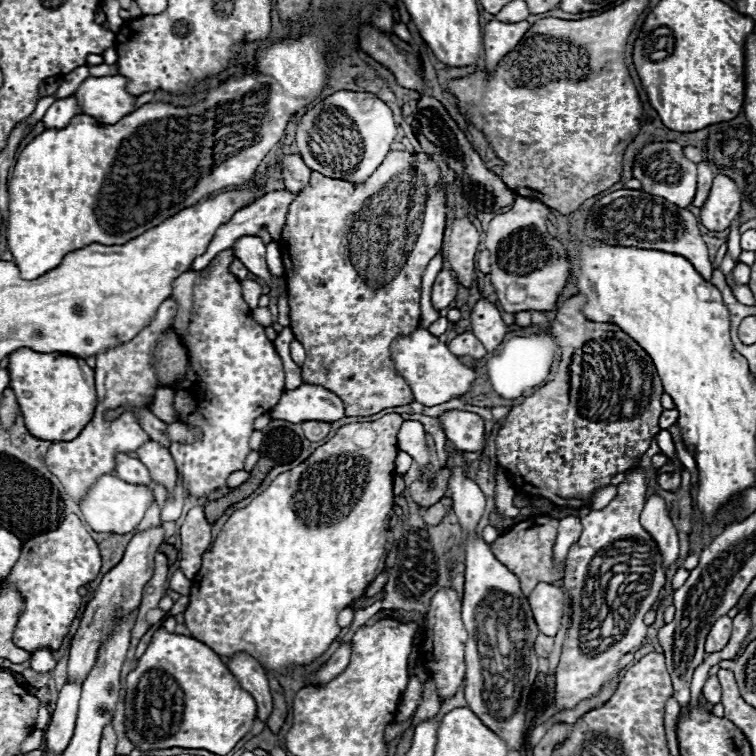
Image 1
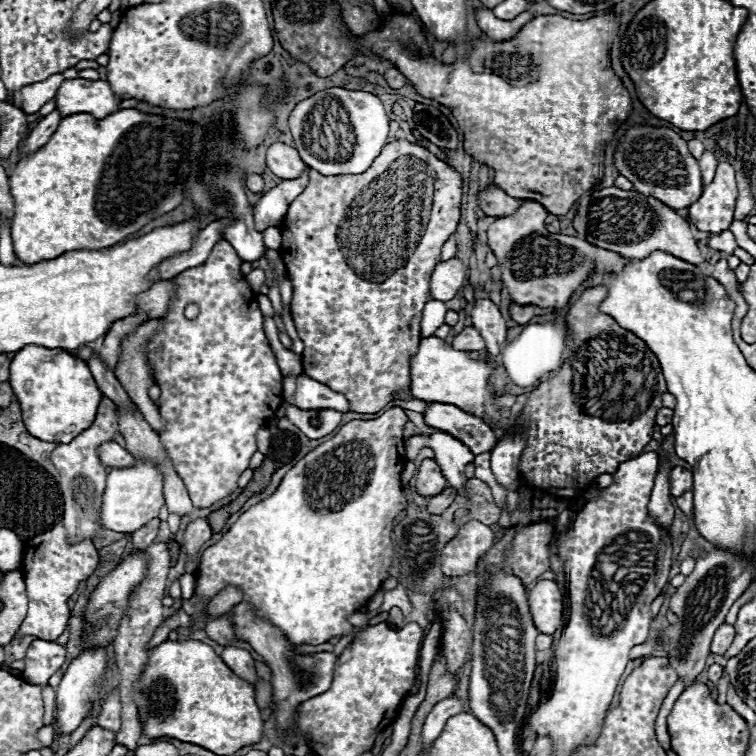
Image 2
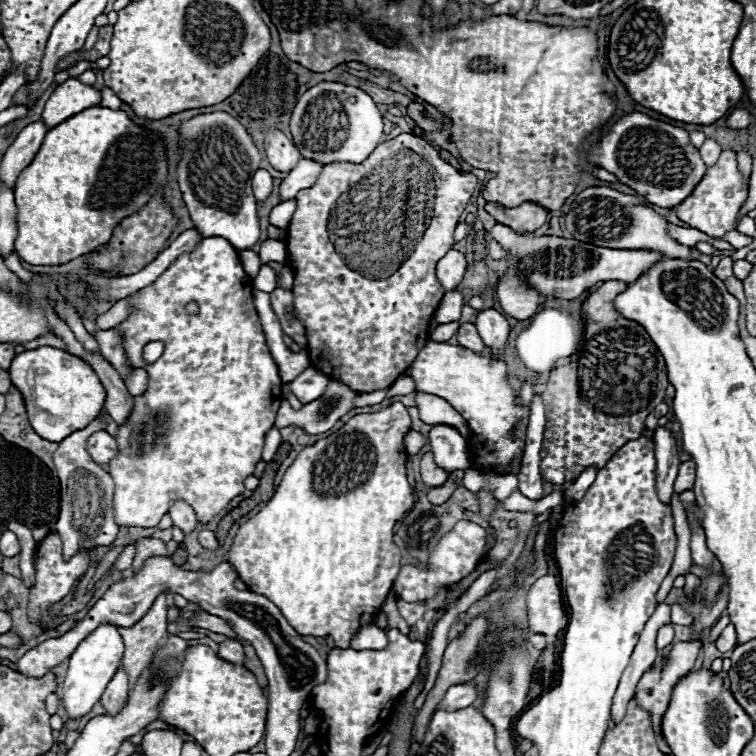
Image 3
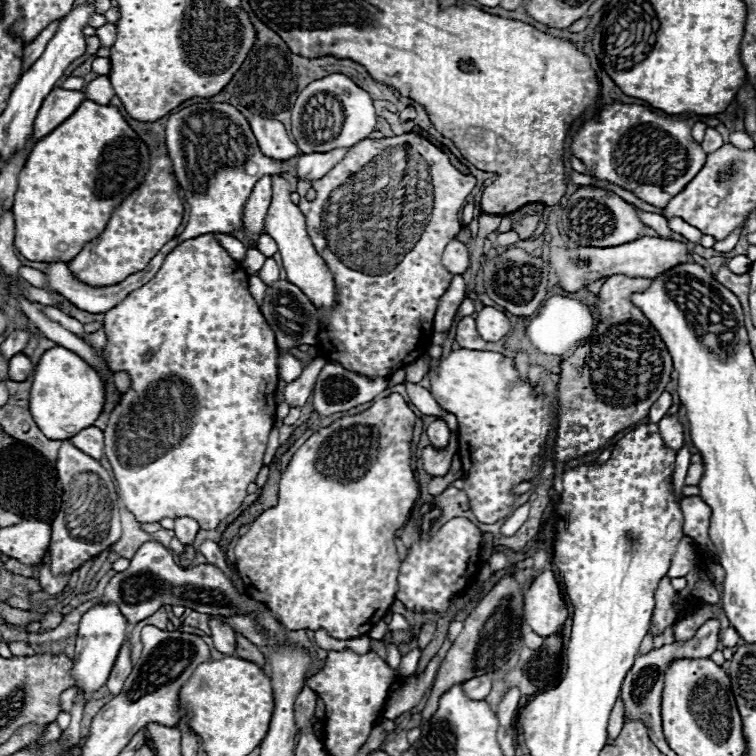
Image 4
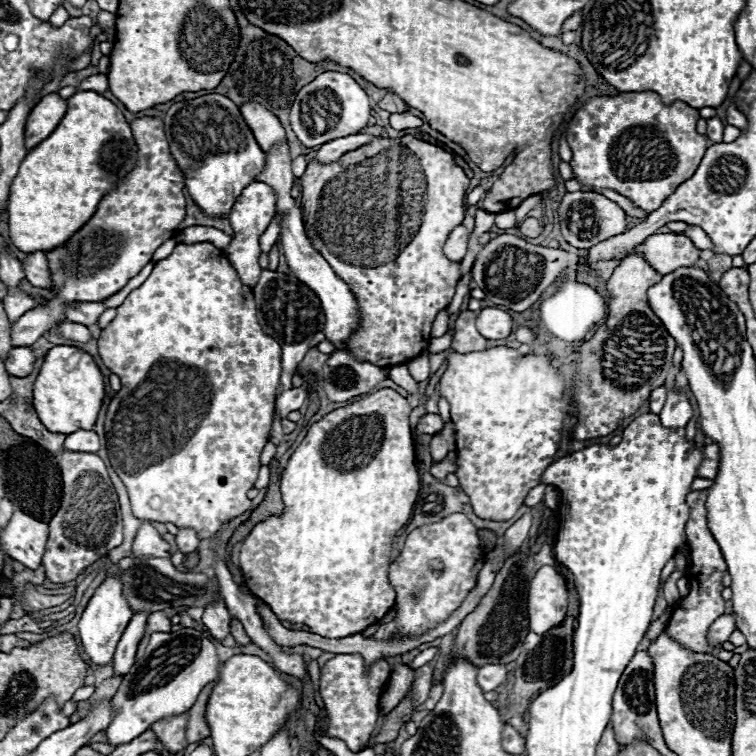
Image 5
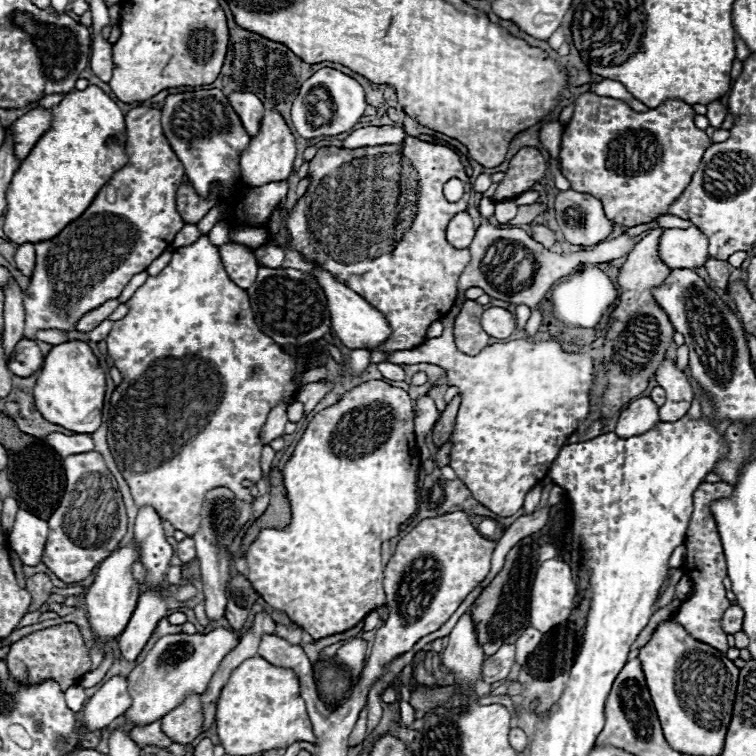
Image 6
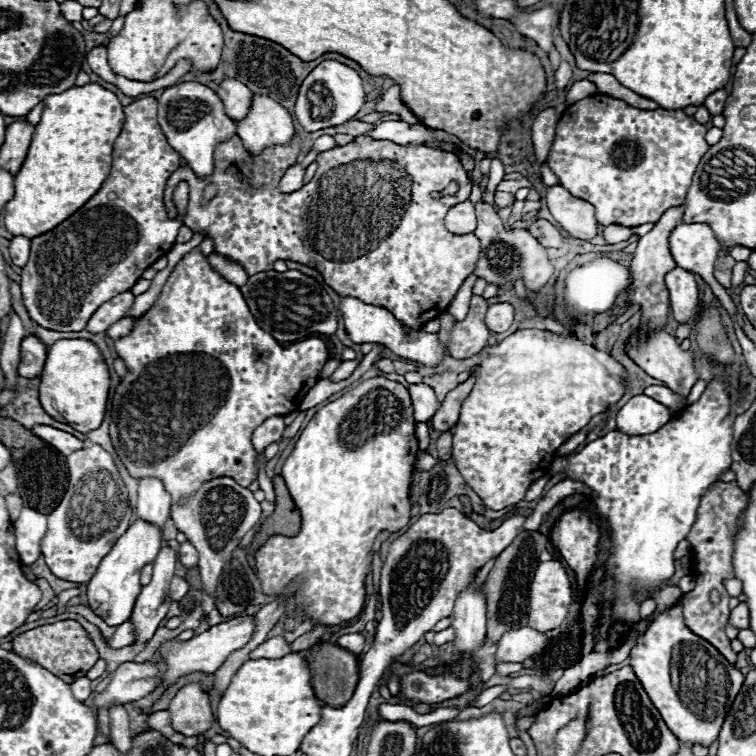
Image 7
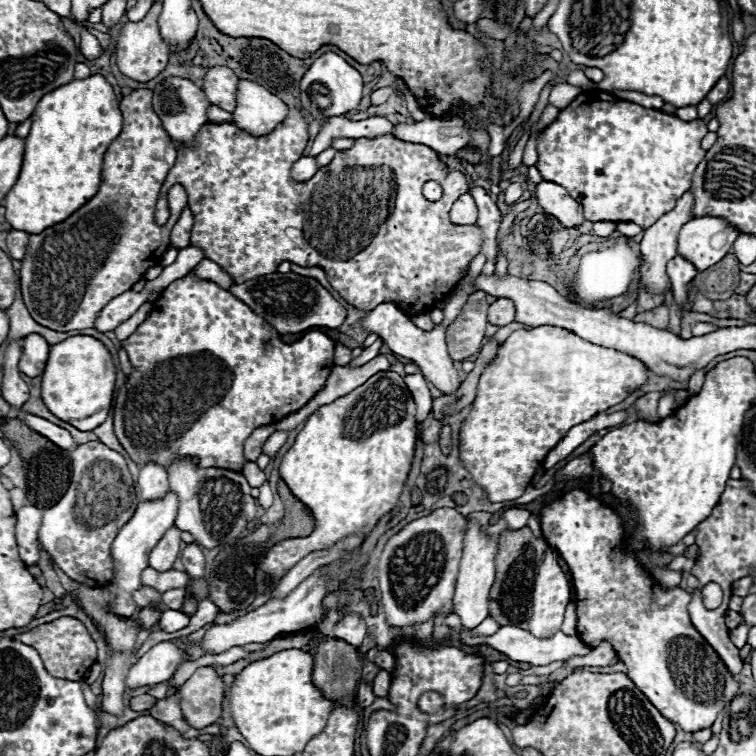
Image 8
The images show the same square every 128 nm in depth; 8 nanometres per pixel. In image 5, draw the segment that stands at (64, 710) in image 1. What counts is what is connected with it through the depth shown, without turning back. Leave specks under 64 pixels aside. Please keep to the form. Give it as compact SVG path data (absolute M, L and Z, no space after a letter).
M110 576L106 578L98 590L94 592L94 596L90 598L80 622L78 622L78 630L80 630L80 642L82 642L82 648L88 656L88 662L90 664L96 664L96 666L106 666L112 662L112 656L114 656L114 650L116 650L116 644L120 642L120 636L122 632L126 630L130 618L132 618L132 610L128 608L128 602L122 594L122 584L118 580L118 576Z

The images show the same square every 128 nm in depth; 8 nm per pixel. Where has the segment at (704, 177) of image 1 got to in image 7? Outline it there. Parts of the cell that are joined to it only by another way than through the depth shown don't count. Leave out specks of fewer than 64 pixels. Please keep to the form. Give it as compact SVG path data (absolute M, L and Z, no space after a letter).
M718 90L718 92L714 92L714 94L710 94L708 98L706 98L706 102L704 102L704 106L708 108L708 112L712 114L712 116L720 116L722 114L722 110L724 110L724 102L726 102L726 90Z

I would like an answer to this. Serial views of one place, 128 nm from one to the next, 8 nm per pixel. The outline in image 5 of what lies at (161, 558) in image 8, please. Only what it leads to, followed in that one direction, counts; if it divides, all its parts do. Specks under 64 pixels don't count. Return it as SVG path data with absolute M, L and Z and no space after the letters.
M146 612L134 614L128 628L124 630L124 634L122 634L122 638L120 638L118 646L116 646L116 652L114 652L114 676L124 676L132 668L138 642L144 636L146 618L148 618Z

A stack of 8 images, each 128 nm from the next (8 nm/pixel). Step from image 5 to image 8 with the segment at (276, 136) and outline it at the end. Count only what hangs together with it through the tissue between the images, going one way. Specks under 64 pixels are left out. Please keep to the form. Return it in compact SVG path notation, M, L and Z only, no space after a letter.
M214 66L208 70L206 78L204 78L204 94L206 98L220 106L226 112L236 110L236 86L238 86L240 78L236 78L236 74L232 74L232 70L228 70L226 66Z

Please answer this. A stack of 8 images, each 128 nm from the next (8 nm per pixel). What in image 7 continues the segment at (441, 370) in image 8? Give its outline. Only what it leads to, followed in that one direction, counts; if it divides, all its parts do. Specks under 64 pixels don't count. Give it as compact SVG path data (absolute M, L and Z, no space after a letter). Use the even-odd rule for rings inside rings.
M470 274L470 276L464 280L464 284L460 286L456 298L450 302L450 306L448 306L448 310L446 310L446 312L452 314L456 320L462 320L462 318L468 314L468 302L470 302L470 298L472 298L472 286L474 286L474 282L476 282L476 276ZM340 296L340 312L342 312L342 320L344 320L344 328L346 334L350 336L350 340L354 344L384 344L386 348L390 348L394 354L420 362L424 366L436 366L440 364L446 356L444 356L444 348L438 342L438 334L428 334L422 330L410 330L404 328L386 308L382 306L372 306L372 304L364 304L358 298L352 296Z

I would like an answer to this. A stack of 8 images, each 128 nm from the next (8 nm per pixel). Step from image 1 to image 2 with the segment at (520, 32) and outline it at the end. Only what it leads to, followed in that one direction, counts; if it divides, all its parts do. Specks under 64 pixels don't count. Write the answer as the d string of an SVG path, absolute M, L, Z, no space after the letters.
M484 8L484 10L476 12L476 20L478 20L478 26L482 28L482 32L486 34L488 40L492 40L492 42L504 42L504 40L514 38L522 30L522 26L532 20L532 16L530 16L530 12L522 12L514 20L506 21L496 18L492 14L492 10Z

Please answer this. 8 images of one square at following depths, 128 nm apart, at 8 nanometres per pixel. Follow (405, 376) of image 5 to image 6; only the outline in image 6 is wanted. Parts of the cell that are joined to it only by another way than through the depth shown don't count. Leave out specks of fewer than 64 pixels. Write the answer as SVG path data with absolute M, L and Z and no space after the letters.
M380 362L378 364L378 370L382 372L384 378L388 380L398 380L398 382L404 382L404 370L400 364L392 364L392 362Z

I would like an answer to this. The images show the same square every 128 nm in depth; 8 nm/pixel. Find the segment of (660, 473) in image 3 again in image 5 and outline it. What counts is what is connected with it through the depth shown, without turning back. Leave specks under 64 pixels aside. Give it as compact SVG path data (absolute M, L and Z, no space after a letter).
M676 388L668 390L666 404L664 404L662 412L660 412L662 426L672 428L672 430L686 428L686 424L688 424L690 418L692 418L692 408L690 408L690 402L688 402L686 394L678 392Z

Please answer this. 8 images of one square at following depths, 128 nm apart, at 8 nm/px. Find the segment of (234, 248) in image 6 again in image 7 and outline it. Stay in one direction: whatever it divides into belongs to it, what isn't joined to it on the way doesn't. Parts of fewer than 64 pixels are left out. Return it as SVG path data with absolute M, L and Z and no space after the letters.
M212 252L212 254L208 256L208 262L210 262L212 268L214 268L216 272L220 272L228 282L232 282L232 284L236 284L236 286L244 286L244 282L248 282L248 274L246 274L246 270L244 270L240 264L232 262L232 260L228 260L228 258L220 258L220 254L216 254L216 252Z

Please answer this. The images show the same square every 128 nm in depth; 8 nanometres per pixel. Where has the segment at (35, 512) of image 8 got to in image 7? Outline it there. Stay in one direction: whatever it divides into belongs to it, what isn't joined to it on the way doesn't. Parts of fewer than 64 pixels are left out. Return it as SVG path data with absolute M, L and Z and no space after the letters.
M22 508L20 518L14 522L14 534L22 564L34 564L40 558L40 542L46 534L46 516L32 508Z

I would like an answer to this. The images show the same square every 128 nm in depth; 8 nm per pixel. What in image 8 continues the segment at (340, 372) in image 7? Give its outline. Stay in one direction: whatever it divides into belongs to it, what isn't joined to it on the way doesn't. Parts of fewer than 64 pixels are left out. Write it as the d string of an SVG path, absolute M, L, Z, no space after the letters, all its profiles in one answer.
M378 338L370 348L364 348L364 352L358 356L358 358L354 358L348 366L362 366L364 362L368 362L368 360L372 360L372 358L376 358L378 354L380 354L380 346L382 346L382 340Z

